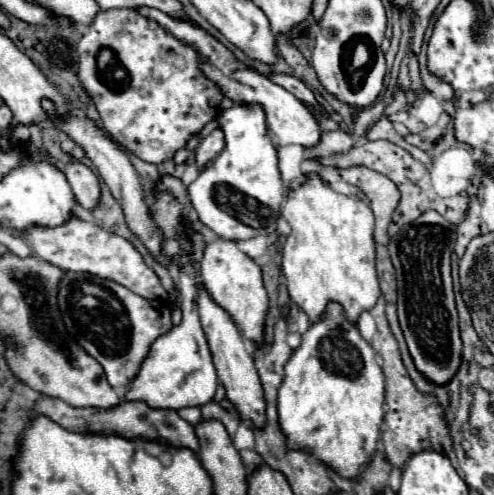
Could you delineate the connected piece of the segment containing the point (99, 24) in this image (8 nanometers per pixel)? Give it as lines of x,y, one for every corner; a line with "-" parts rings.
137,10
99,12
85,30
79,50
79,80
91,96
105,130
127,150
145,162
161,164
171,160
187,144
191,134
199,132
219,114
223,90
201,70
201,54
195,46
181,42
157,22
143,18

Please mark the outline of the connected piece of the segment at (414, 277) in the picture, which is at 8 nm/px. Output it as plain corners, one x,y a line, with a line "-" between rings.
427,210
421,214
413,224
403,226
403,230
397,232
395,238
389,242
389,254
397,272
397,286
399,286
399,300
397,300
397,314
399,324
409,348
409,354
415,362
415,368
433,384
447,386
451,378
459,372
459,366
463,362
463,342
459,336
459,318
453,298
453,286
451,286
451,254
455,244
455,230
457,226
447,222
439,212

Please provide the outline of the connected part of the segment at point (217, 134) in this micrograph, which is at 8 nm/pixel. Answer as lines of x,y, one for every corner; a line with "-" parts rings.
215,128
207,138
201,140
201,144
199,144
197,152
195,152
195,166
199,170
207,168
213,162
213,158
217,156
217,152
221,152
223,148
225,148
223,132
221,132
221,128

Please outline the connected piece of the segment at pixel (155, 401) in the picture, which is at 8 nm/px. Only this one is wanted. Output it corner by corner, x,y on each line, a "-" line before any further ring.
184,228
178,229
177,239
182,247
182,269
177,274
177,282
179,282
179,290
181,290
181,310
183,310
183,320
179,326
175,326
173,330
169,330
167,334
159,336
153,344
151,344
151,350
147,354
147,358
143,360
137,376
125,386
125,390
121,392
121,398
125,402
147,402
147,406
155,406
155,410
181,410
181,408
189,408
189,406
203,406
207,402
213,400
213,394
217,390
217,374
215,374
215,366
213,366
213,360
211,360
211,350
207,346
207,340
205,340
205,334
203,334
203,328
201,328
201,322
199,322
199,314
197,314
197,306
195,306
195,298
199,298
199,290
197,285
199,271
196,267
199,266
201,258
203,258
203,250
207,246
205,242
205,236
195,228
195,231
184,235

